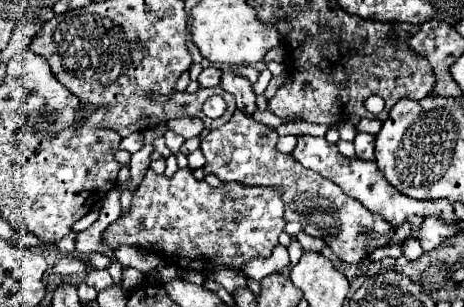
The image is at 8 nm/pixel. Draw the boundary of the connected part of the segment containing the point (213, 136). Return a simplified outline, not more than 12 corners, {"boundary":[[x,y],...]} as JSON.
{"boundary":[[237,110],[203,138],[205,174],[279,188],[285,222],[357,264],[395,230],[275,148]]}

